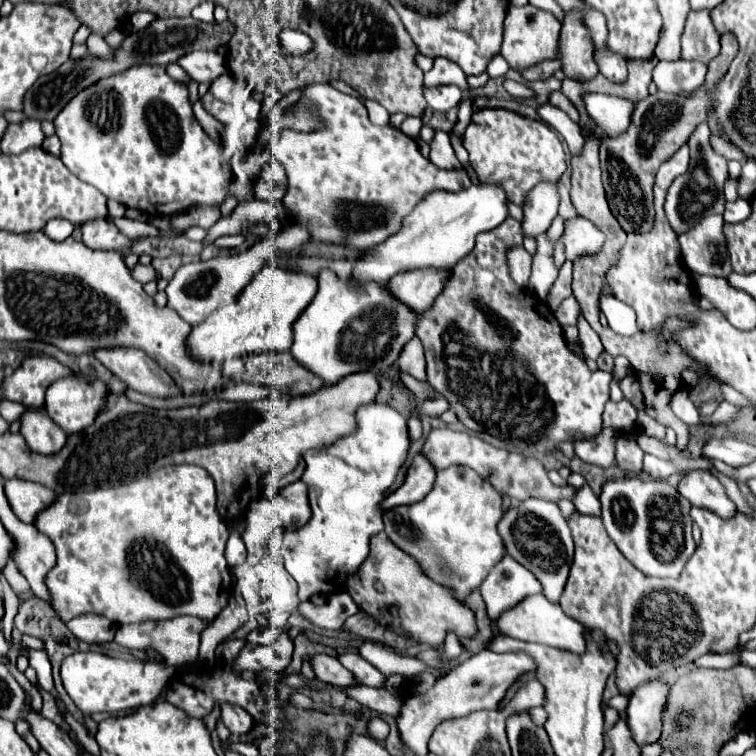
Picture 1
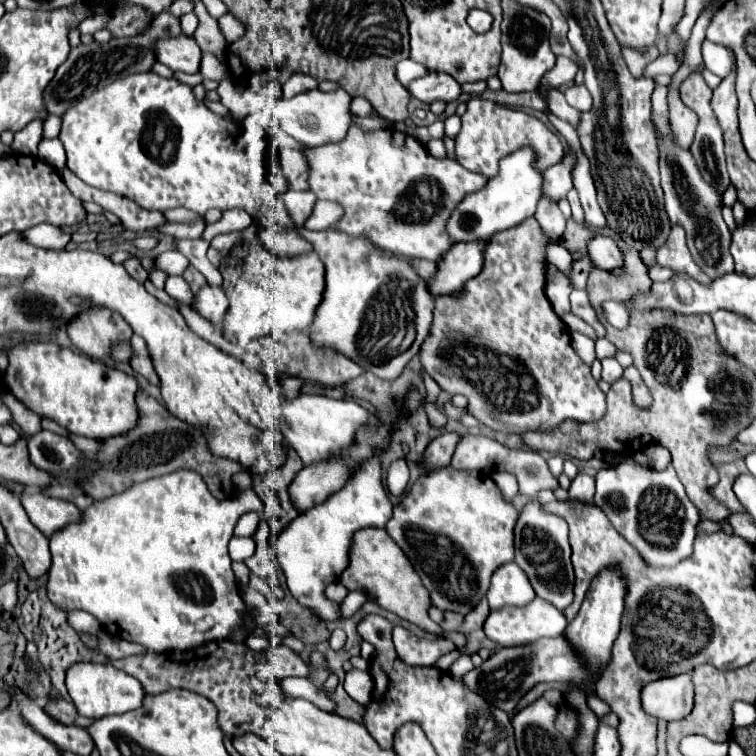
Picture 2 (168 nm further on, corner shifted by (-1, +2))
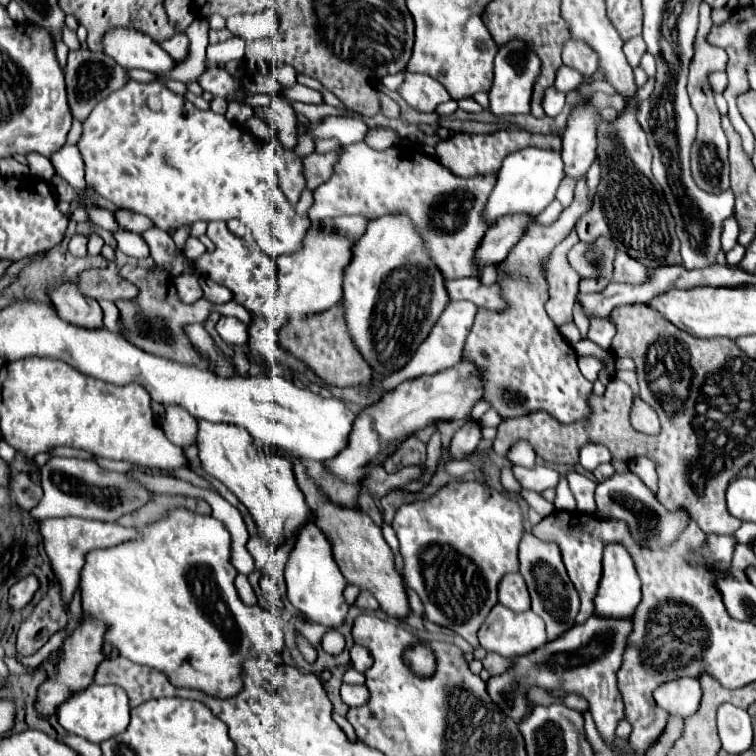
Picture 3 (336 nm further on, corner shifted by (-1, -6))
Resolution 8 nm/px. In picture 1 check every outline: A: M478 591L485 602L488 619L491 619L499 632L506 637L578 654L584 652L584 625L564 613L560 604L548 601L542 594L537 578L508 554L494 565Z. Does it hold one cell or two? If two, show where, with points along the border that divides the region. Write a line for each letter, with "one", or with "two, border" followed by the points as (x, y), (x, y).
A: two, border (541, 593), (538, 592), (526, 596), (509, 609), (503, 610), (493, 621)

